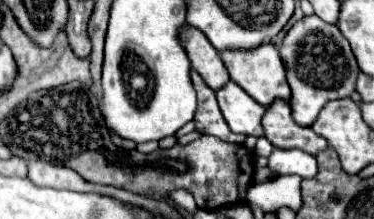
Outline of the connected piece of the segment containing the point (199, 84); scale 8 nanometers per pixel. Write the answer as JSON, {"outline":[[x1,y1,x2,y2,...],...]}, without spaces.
{"outline":[[191,71,193,87,197,91,197,113,195,113,195,129,203,135,215,135,227,143,243,143,245,135,231,133,231,129,225,125,225,119,219,111,215,91,205,85,205,81]]}

